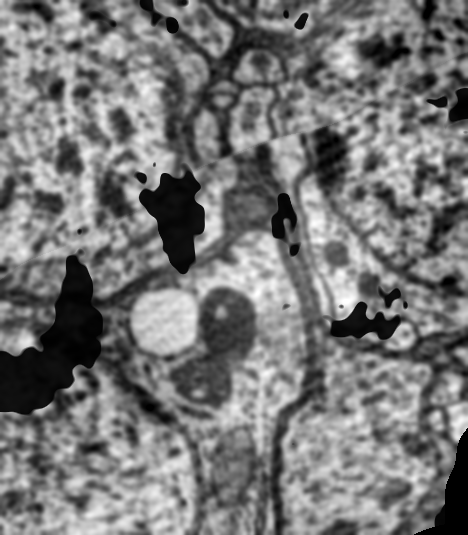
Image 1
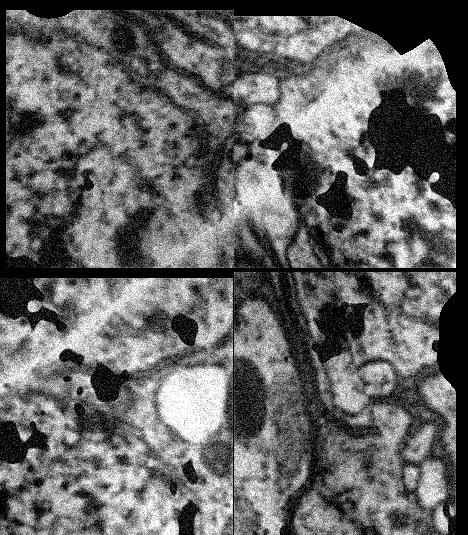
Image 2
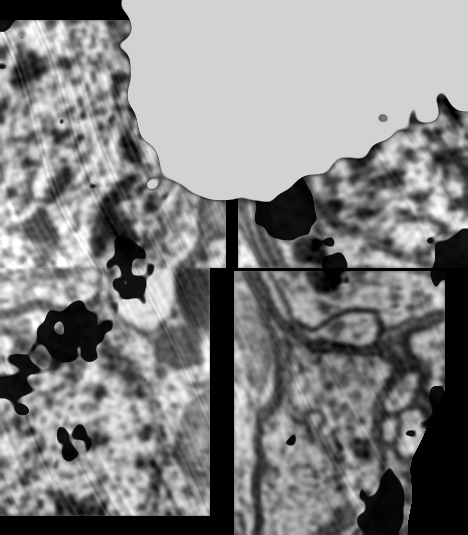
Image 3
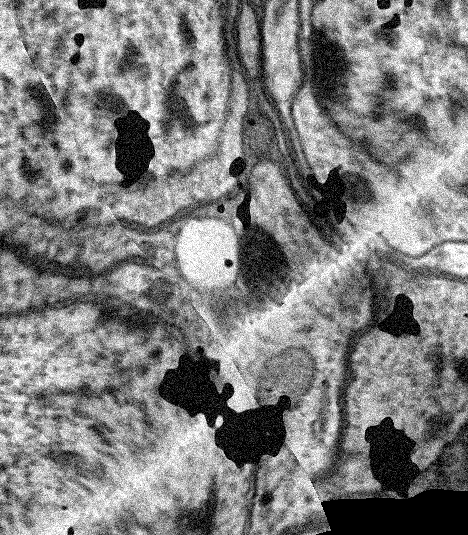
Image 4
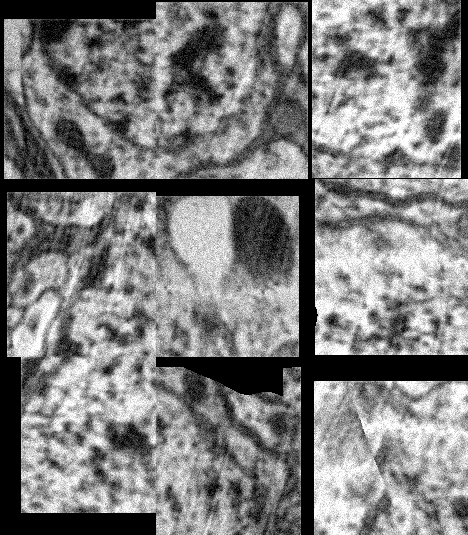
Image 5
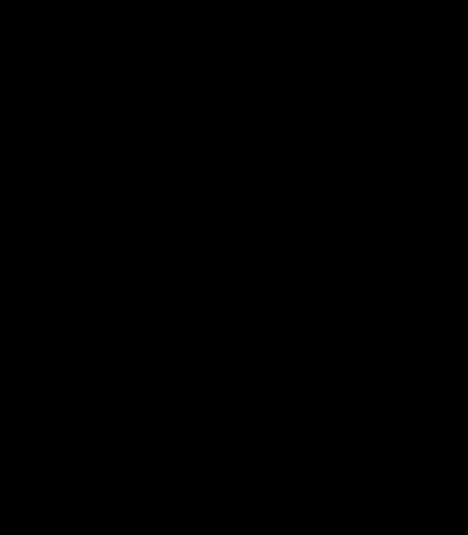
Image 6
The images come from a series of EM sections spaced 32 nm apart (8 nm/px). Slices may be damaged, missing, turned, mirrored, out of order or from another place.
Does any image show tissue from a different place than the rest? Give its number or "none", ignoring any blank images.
none

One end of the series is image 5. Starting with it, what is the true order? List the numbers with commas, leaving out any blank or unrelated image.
5, 2, 3, 4, 1

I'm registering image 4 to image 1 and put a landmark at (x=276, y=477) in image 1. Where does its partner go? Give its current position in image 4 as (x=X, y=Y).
(x=343, y=386)

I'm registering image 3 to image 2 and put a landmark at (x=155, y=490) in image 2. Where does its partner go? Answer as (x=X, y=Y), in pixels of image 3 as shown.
(x=114, y=389)

